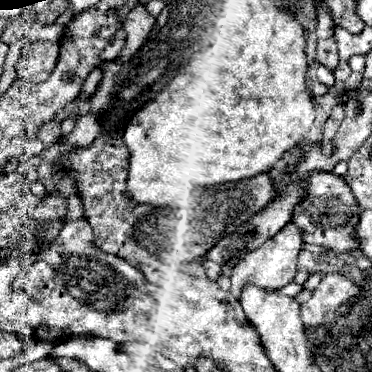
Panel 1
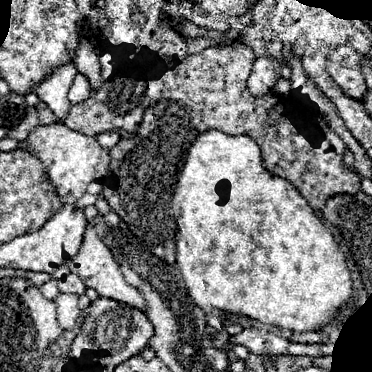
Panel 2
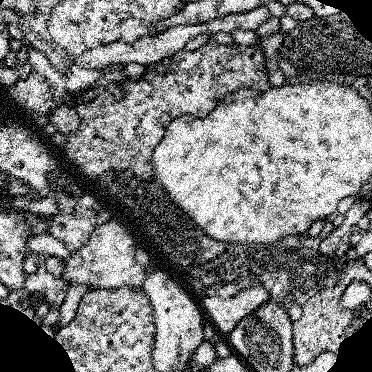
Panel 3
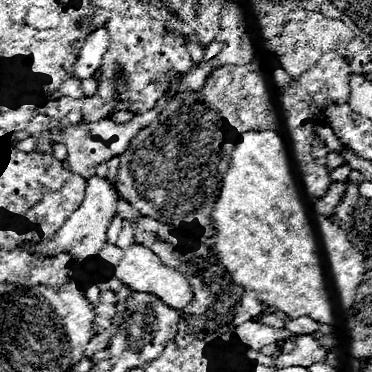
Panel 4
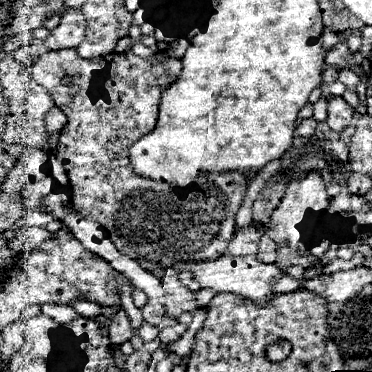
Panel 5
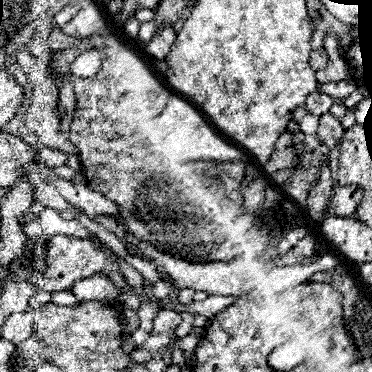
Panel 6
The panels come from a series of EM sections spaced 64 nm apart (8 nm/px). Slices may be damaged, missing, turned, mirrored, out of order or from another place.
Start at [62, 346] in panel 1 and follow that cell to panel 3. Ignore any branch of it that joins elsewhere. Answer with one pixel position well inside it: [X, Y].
[45, 244]

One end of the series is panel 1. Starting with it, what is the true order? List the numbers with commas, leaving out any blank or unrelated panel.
1, 2, 3, 4, 5, 6

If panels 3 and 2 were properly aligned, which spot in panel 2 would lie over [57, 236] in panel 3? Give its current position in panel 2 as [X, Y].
[73, 109]

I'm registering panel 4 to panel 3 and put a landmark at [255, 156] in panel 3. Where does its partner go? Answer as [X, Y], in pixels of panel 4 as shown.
[293, 222]

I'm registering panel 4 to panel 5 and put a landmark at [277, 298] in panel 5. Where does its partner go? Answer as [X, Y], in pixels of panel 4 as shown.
[72, 246]

